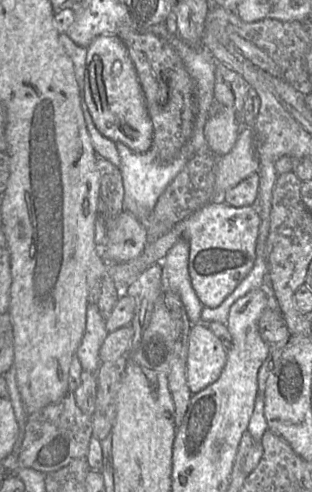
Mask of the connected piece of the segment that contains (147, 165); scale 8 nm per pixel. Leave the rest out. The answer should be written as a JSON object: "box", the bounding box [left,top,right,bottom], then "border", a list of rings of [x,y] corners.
{"box":[115,138,194,221],"border":[[[190,138],[181,148],[176,158],[169,163],[160,162],[154,149],[149,149],[144,153],[137,153],[121,142],[116,142],[115,144],[120,157],[119,169],[124,186],[124,209],[140,221],[148,219],[161,194],[194,154]]]}

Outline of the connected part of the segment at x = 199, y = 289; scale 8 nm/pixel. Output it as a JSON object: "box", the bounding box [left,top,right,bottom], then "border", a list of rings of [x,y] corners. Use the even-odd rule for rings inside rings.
{"box":[182,202,261,307],"border":[[[210,202],[182,220],[189,242],[188,270],[192,287],[204,307],[218,307],[249,274],[256,259],[261,217],[256,205],[233,207]]]}

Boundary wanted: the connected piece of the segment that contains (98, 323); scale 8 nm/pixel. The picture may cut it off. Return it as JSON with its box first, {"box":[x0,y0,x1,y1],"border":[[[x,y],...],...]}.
{"box":[76,303,108,374],"border":[[[89,303],[86,311],[85,332],[76,352],[83,370],[97,374],[102,364],[99,350],[108,333],[105,319],[101,316],[98,305]]]}

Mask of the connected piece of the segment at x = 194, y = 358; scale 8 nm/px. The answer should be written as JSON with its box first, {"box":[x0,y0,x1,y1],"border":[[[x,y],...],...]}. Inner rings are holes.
{"box":[187,324,227,394],"border":[[[193,324],[189,332],[187,383],[192,394],[198,393],[220,377],[227,361],[227,347],[206,324]]]}

